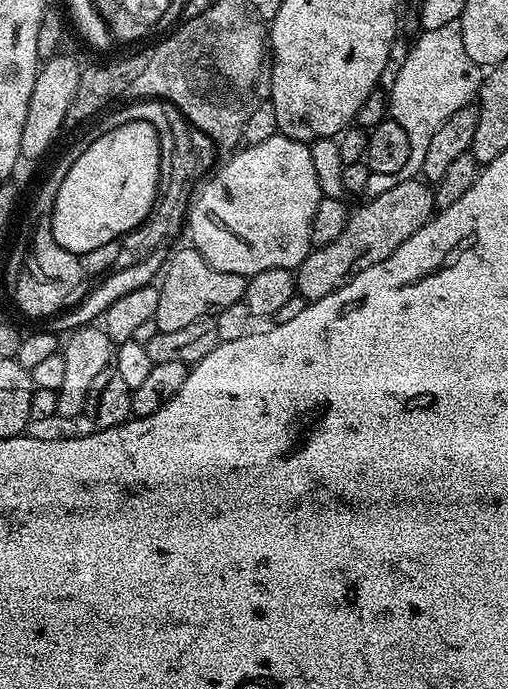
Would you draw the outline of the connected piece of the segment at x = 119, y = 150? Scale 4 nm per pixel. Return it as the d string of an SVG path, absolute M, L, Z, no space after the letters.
M127 121L125 125L115 127L102 138L90 142L58 187L52 215L60 244L64 244L65 250L77 258L84 252L105 246L111 240L120 240L148 219L160 187L160 147L154 126L150 121Z

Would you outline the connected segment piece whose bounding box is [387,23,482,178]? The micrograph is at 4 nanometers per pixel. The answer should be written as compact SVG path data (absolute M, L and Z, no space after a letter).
M459 23L438 26L438 30L423 30L419 35L392 80L392 96L390 92L387 97L391 119L396 120L398 126L406 130L406 138L410 138L410 158L406 158L403 171L408 178L421 175L420 167L430 138L434 138L438 126L442 126L450 114L477 99L482 79L481 65L470 59L466 46L462 46Z

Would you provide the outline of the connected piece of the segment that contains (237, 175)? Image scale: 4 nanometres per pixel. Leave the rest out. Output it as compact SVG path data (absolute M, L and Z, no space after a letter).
M277 134L266 138L266 142L241 147L229 156L232 157L199 185L191 201L186 217L186 232L192 235L191 247L198 249L210 266L245 278L262 274L262 270L299 268L314 247L310 226L314 222L314 210L318 210L322 199L309 145L303 140Z

